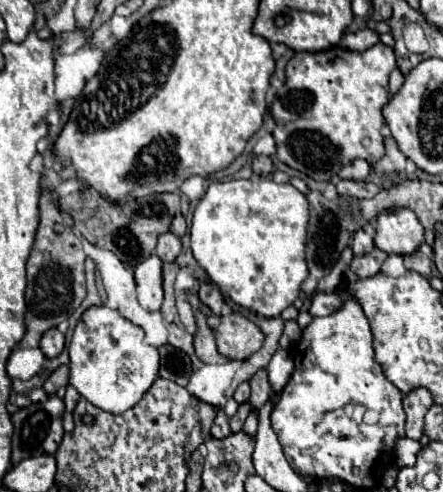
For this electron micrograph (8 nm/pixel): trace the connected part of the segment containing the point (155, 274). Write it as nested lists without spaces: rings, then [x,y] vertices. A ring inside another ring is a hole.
[[[151,255],[143,263],[137,265],[137,293],[139,303],[147,311],[159,311],[163,303],[163,289],[161,289],[161,259],[157,255]]]

